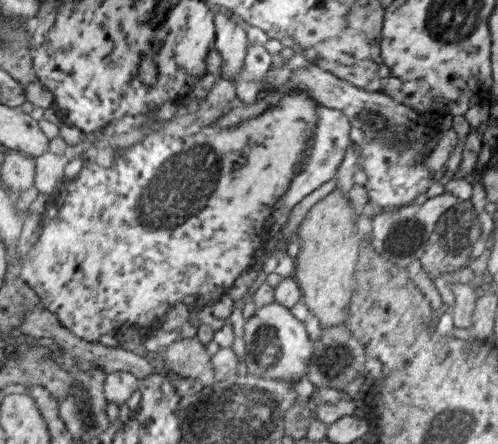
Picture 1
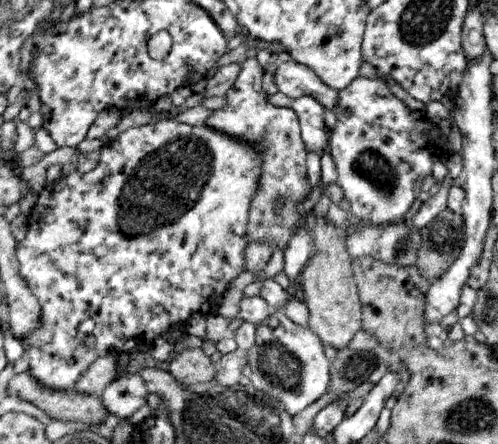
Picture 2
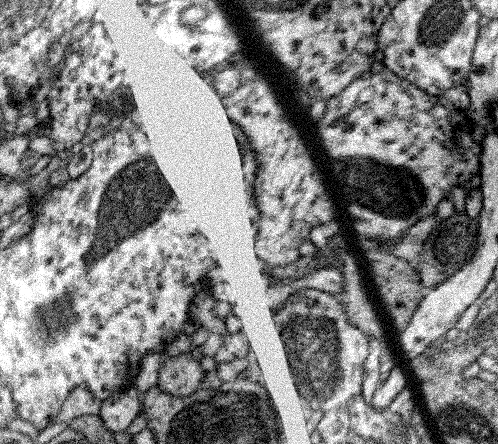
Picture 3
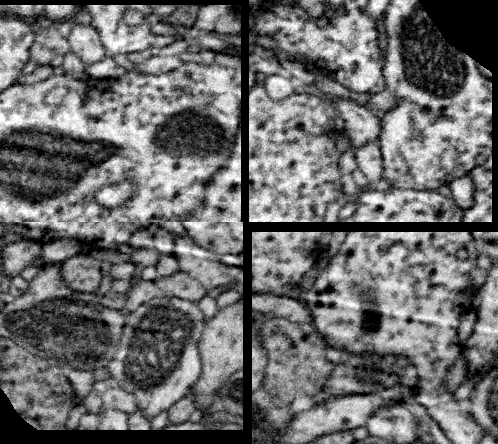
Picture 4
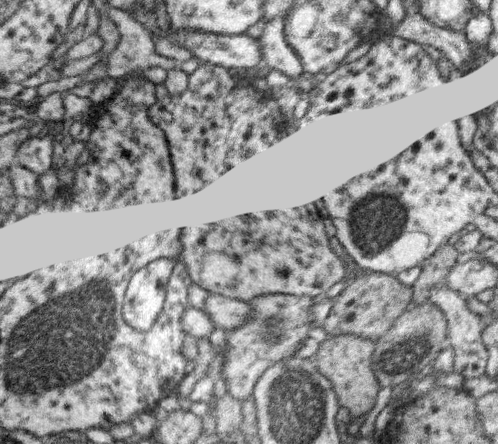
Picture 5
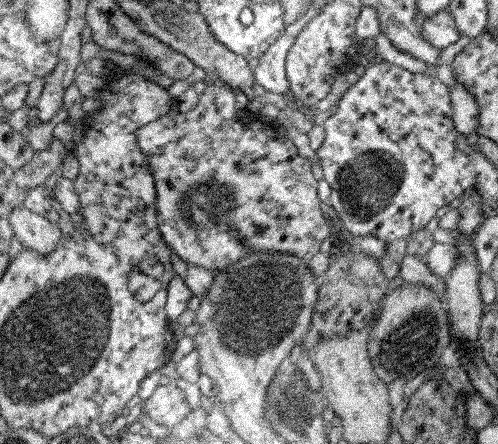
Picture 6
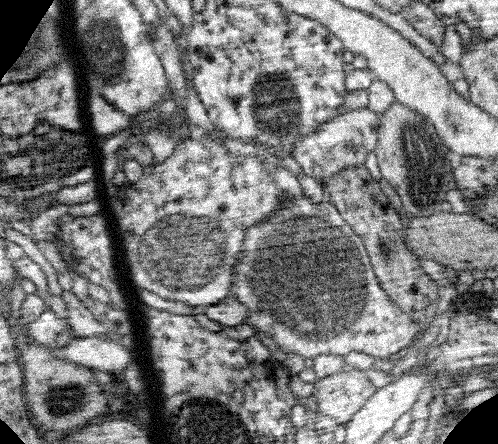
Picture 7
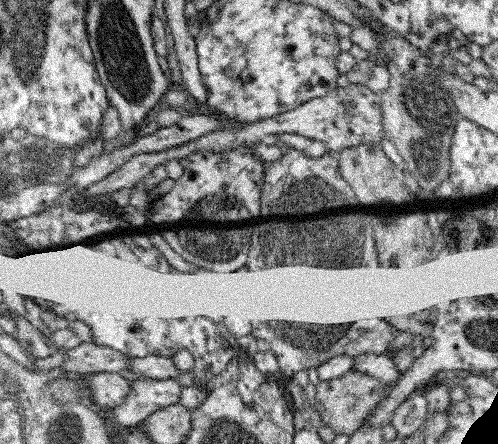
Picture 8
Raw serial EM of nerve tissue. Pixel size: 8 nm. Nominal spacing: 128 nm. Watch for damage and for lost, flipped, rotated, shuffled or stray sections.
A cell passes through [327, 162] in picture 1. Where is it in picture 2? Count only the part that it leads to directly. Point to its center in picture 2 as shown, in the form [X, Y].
[314, 131]

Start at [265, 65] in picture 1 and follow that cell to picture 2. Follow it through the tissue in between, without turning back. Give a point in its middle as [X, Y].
[276, 131]

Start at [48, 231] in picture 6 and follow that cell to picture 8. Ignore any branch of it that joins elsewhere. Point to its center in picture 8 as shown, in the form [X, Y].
[171, 427]

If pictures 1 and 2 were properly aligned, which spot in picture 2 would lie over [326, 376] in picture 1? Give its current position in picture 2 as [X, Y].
[332, 383]

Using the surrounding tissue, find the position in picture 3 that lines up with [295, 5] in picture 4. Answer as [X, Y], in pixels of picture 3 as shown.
[159, 21]

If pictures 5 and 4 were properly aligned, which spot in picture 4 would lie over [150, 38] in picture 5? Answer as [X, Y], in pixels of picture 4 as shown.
[306, 37]

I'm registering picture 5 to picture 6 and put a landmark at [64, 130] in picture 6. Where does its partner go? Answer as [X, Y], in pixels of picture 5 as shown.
[74, 110]

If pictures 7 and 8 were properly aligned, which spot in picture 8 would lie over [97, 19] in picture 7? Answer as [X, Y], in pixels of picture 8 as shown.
[114, 19]

